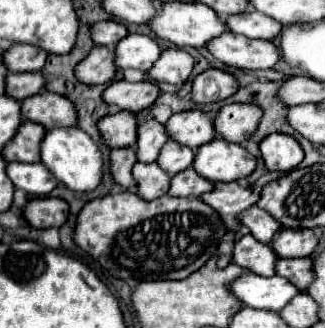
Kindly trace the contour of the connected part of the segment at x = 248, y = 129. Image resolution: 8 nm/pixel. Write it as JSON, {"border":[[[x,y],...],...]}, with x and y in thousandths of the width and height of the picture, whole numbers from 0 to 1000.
{"border":[[[772,314],[692,320],[662,357],[668,412],[711,436],[754,436],[791,399],[803,351],[809,345],[797,338],[797,326]]]}

